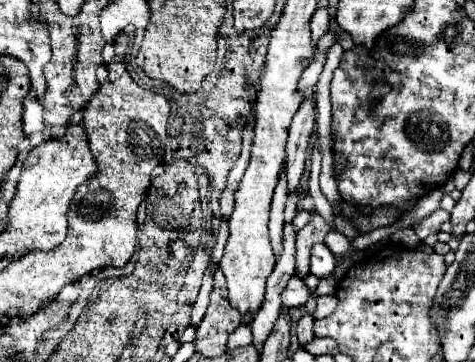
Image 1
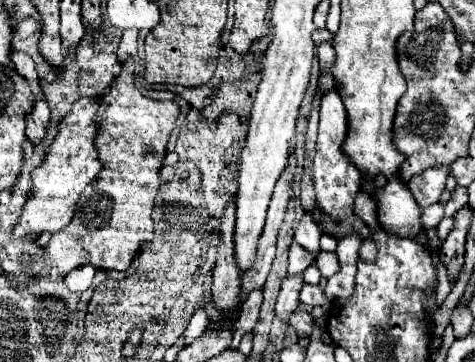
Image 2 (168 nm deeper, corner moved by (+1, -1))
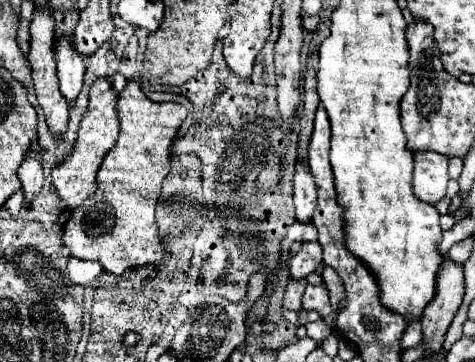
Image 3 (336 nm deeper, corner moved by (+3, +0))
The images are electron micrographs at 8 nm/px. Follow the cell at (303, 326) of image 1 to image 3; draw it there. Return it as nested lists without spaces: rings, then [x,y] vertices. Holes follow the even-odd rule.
[[[302,279],[302,281],[288,281],[282,305],[284,305],[286,309],[300,311],[300,305],[302,305],[300,299],[302,299],[302,293],[304,293],[304,287],[306,287],[306,285],[308,285],[306,279]]]

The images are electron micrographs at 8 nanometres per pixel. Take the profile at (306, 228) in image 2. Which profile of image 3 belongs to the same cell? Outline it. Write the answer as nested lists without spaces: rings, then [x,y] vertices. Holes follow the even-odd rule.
[[[296,153],[296,171],[294,171],[294,205],[296,205],[296,219],[306,223],[312,219],[314,205],[316,205],[316,185],[314,177],[310,177],[308,161]]]

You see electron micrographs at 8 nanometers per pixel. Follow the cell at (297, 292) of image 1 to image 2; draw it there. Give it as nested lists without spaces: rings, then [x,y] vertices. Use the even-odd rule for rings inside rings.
[[[304,284],[302,290],[300,290],[300,302],[306,304],[306,306],[322,306],[322,304],[328,304],[328,298],[324,296],[324,290],[320,286],[310,286],[310,284]]]

